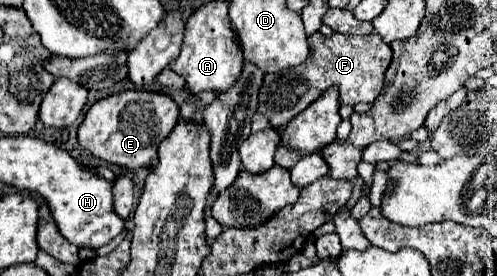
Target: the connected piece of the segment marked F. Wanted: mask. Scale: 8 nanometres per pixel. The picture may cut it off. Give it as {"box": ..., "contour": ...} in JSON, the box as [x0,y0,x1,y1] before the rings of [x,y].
{"box":[258,32,392,130],"contour":[[[316,32],[308,38],[310,54],[306,62],[300,66],[266,74],[260,94],[258,94],[258,112],[264,114],[276,130],[284,128],[292,118],[296,118],[302,110],[306,110],[318,96],[322,96],[328,88],[340,88],[340,106],[354,106],[360,102],[372,104],[384,84],[384,72],[392,60],[392,48],[380,40],[378,34],[368,36],[344,36],[334,34],[326,38]]]}

